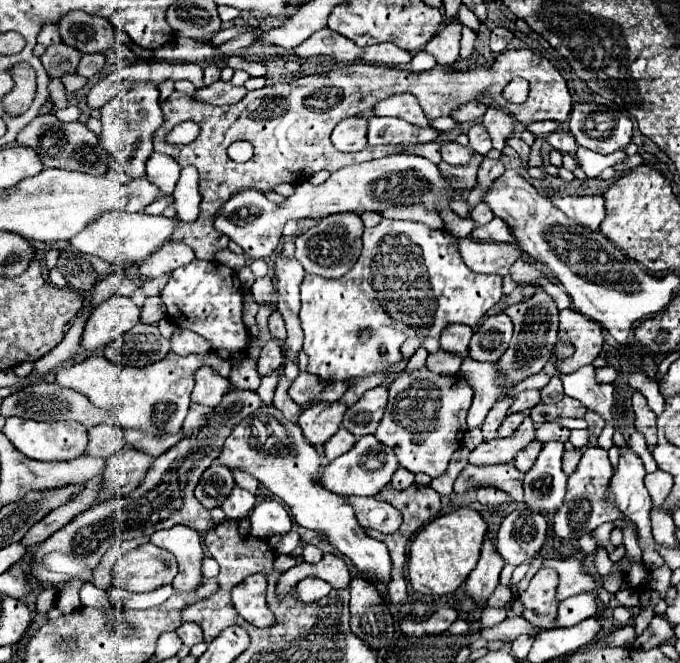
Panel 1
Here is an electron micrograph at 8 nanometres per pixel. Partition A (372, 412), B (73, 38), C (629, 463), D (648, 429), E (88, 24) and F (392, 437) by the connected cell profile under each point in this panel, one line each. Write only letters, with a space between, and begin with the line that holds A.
A
B E
C
D
F

